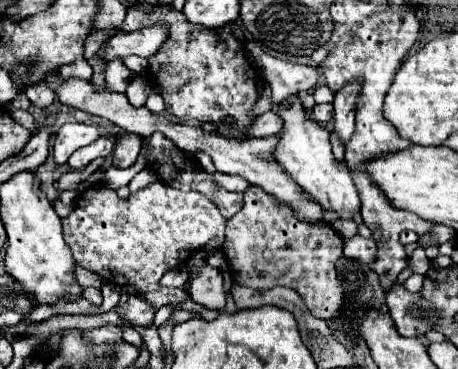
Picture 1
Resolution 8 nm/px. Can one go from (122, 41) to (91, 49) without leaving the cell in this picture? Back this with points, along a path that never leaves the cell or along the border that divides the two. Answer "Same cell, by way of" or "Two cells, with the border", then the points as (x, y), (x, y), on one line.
Two cells, with the border (98, 55), (105, 42), (111, 36), (114, 36), (117, 30)

